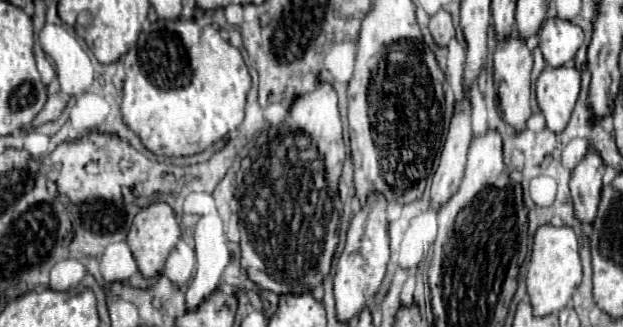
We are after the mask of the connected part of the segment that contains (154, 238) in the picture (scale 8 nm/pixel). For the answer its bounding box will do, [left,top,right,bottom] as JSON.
[127,202,181,278]

